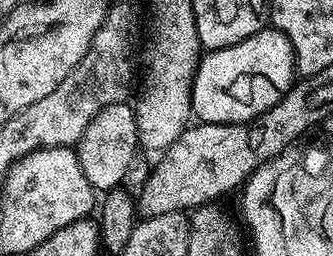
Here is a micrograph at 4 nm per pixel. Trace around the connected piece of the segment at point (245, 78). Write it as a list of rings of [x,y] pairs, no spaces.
[[[265,28],[233,46],[205,53],[200,59],[193,86],[192,112],[200,122],[252,122],[291,92],[298,78],[296,52],[292,40],[275,28]]]

